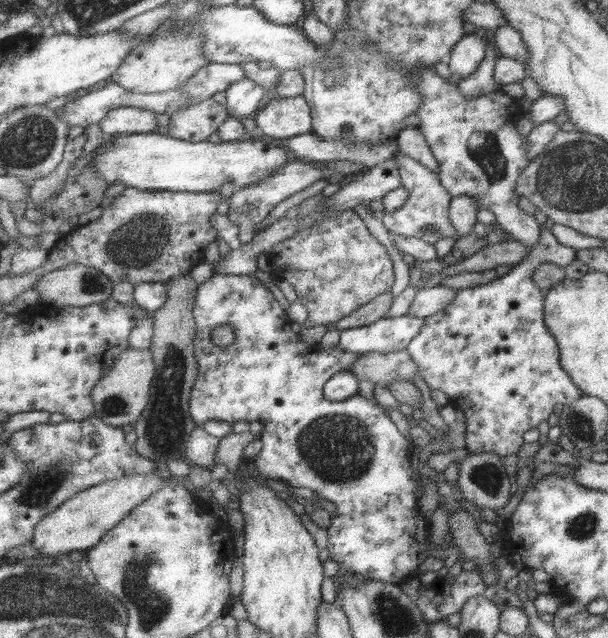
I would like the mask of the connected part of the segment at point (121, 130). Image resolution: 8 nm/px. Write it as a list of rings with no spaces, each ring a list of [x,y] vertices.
[[[134,106],[109,111],[98,125],[104,135],[154,133],[161,126],[156,111]]]

